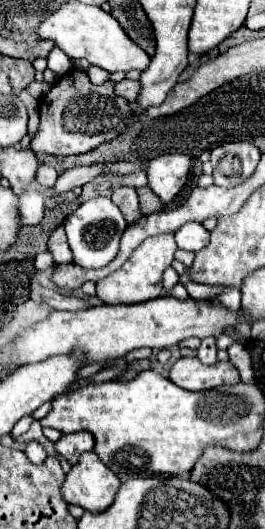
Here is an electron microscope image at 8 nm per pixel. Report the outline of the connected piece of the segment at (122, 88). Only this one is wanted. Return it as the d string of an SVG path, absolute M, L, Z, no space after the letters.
M121 80L115 84L115 94L129 100L129 102L135 102L139 96L139 86L133 80Z

